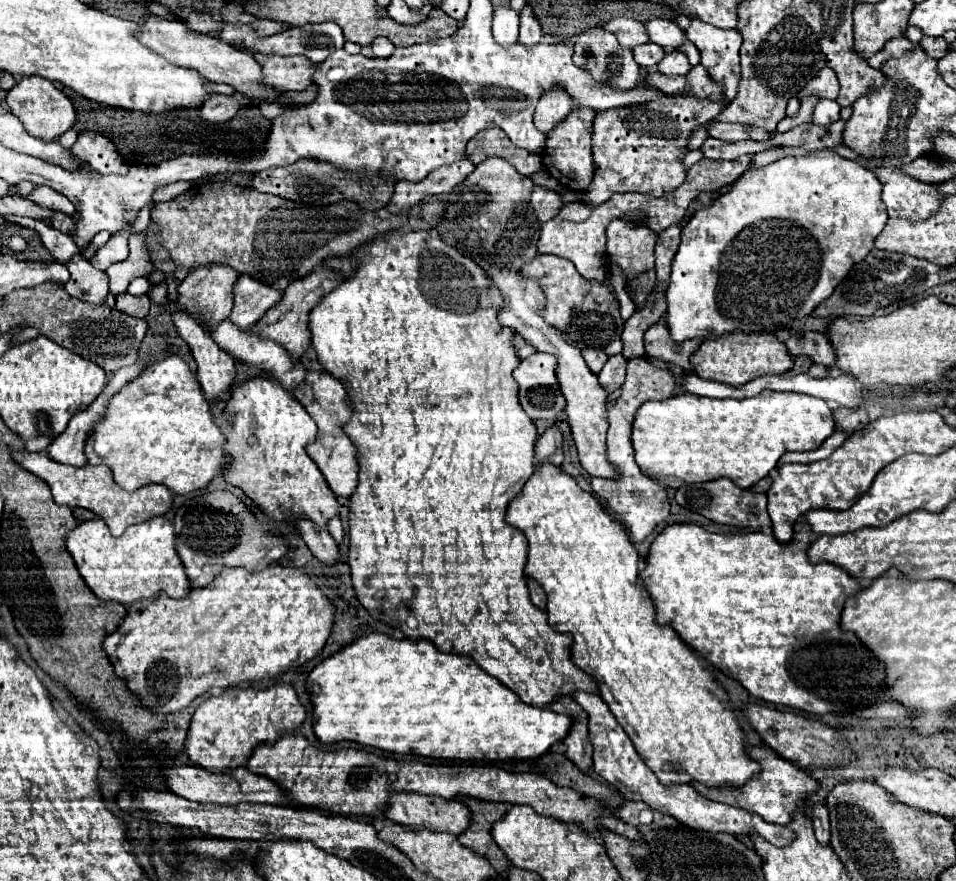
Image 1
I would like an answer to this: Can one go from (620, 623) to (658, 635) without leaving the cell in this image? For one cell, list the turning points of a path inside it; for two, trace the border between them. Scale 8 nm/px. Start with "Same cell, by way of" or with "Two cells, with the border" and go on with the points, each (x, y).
Same cell, by way of (640, 637)

